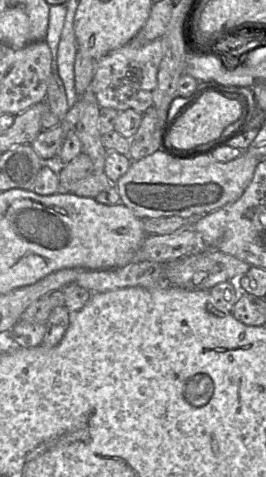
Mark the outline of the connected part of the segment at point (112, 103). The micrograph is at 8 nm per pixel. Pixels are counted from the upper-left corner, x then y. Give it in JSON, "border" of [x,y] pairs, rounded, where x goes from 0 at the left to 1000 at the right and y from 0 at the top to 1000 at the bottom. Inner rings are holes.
{"border":[[[594,80],[526,101],[500,101],[477,90],[361,126],[361,151],[338,180],[372,222],[447,235],[500,229],[530,239],[568,226],[609,122],[613,99]]]}

